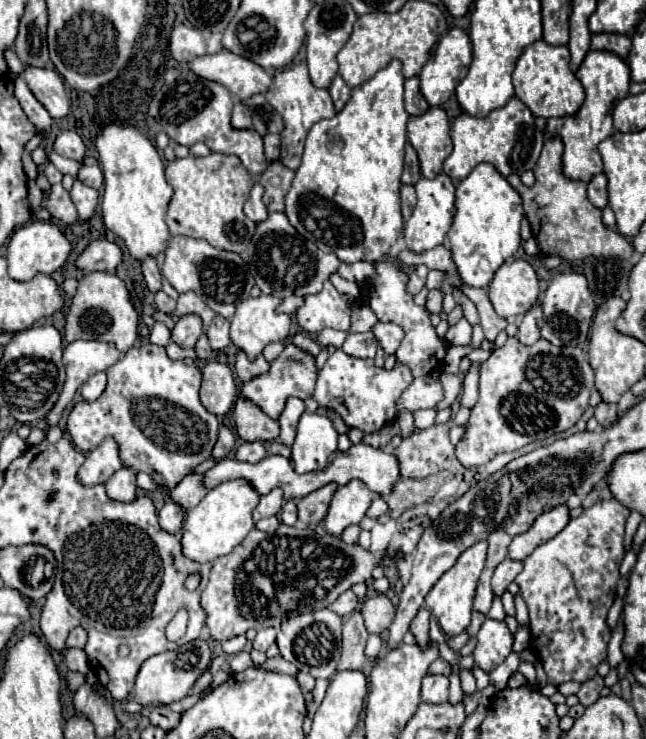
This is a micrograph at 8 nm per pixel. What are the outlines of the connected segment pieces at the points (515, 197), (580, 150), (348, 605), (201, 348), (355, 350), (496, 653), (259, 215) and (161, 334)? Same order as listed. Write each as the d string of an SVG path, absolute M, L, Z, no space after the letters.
M480 163L456 187L456 215L448 231L450 249L460 279L472 287L486 287L496 269L520 247L520 219L524 207L520 193L506 181L496 167Z
M588 51L580 69L576 71L576 77L580 79L586 93L584 103L574 115L552 117L548 121L548 127L564 143L564 155L562 155L564 175L574 181L588 183L594 175L602 173L602 157L598 153L598 143L614 133L612 107L614 107L614 101L624 99L628 95L630 71L626 61L612 51Z
M344 591L344 593L330 605L330 609L332 609L336 615L340 615L340 617L352 613L356 607L358 607L358 599L356 599L356 595L354 595L352 591Z
M202 335L202 337L198 339L198 343L196 343L194 351L196 351L196 357L198 357L200 361L208 361L208 359L212 359L212 357L214 357L214 351L212 351L212 347L208 345L206 335Z
M372 331L366 333L348 333L342 351L352 355L352 357L374 357L376 355L376 337L372 335Z
M486 617L476 639L478 639L478 645L472 653L474 661L476 661L476 665L480 665L488 673L512 653L514 635L510 633L510 629L504 621L496 621L496 619Z
M256 183L254 189L252 189L252 193L250 193L250 199L248 199L246 205L244 205L244 213L246 213L254 223L260 223L260 221L264 221L264 219L268 217L268 209L266 209L264 203L262 203L262 193L264 193L264 189Z
M158 321L158 323L152 327L152 331L150 331L150 343L162 345L162 347L166 347L166 345L170 343L170 331L168 331L168 327L166 327L164 323Z

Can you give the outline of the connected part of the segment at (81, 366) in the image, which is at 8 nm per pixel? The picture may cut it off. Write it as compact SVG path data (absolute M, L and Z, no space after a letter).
M82 339L68 343L64 349L66 383L64 383L64 389L60 393L58 403L48 413L48 425L54 425L56 421L60 421L62 411L72 401L76 389L84 381L88 381L98 371L106 371L108 367L112 367L120 357L122 357L122 353L116 351L116 347L112 347L112 343L82 341Z

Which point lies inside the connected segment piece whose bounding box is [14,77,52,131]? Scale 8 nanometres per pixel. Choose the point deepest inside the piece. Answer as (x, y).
(32, 107)

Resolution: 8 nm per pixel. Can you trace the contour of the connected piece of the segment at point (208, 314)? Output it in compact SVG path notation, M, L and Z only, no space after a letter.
M188 291L188 293L180 293L178 297L178 305L176 305L176 311L174 311L178 317L182 315L188 315L188 313L196 313L202 317L204 321L204 327L210 325L212 317L214 317L214 311L194 293L194 291Z

